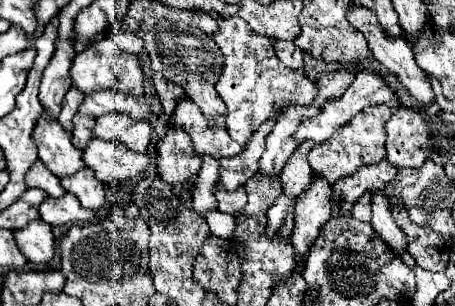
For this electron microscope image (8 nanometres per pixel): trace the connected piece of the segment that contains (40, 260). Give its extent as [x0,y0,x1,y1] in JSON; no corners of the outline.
[16,222,54,264]

